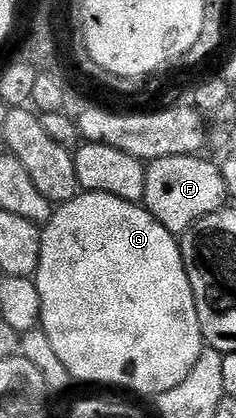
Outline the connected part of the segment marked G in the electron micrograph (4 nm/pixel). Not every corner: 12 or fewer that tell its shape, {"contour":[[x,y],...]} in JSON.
{"contour":[[81,192],[40,324],[77,382],[159,395],[205,349],[177,234]]}

